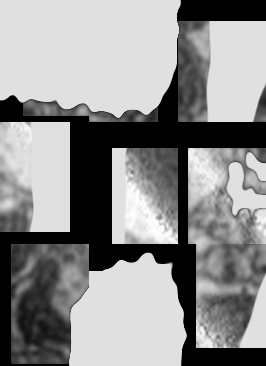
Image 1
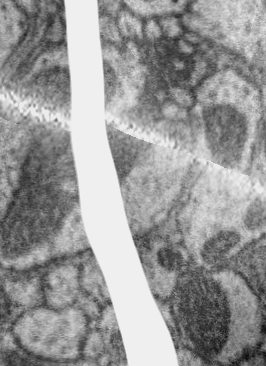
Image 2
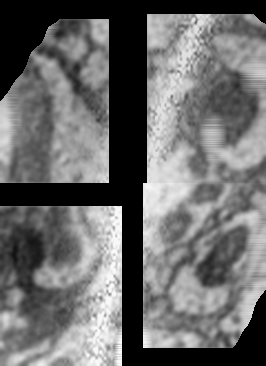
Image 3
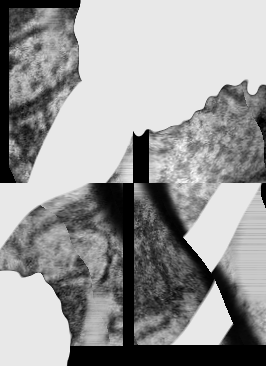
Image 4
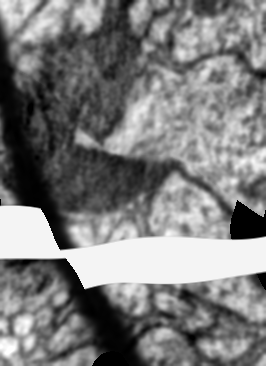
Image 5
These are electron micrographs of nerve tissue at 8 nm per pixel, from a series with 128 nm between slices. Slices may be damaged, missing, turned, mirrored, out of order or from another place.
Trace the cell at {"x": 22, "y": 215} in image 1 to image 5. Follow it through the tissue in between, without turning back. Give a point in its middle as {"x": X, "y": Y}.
{"x": 125, "y": 290}

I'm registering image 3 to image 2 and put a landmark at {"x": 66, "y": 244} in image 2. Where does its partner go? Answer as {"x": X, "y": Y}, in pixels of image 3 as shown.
{"x": 71, "y": 112}

